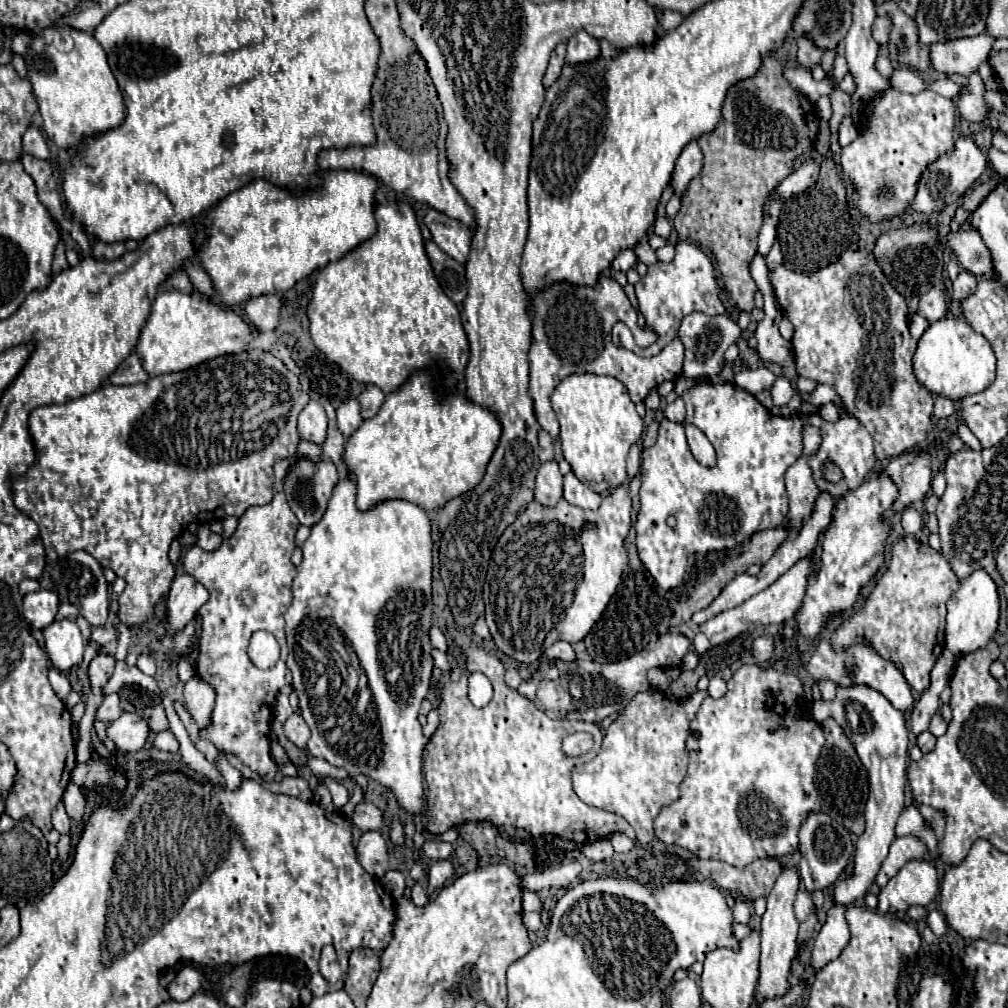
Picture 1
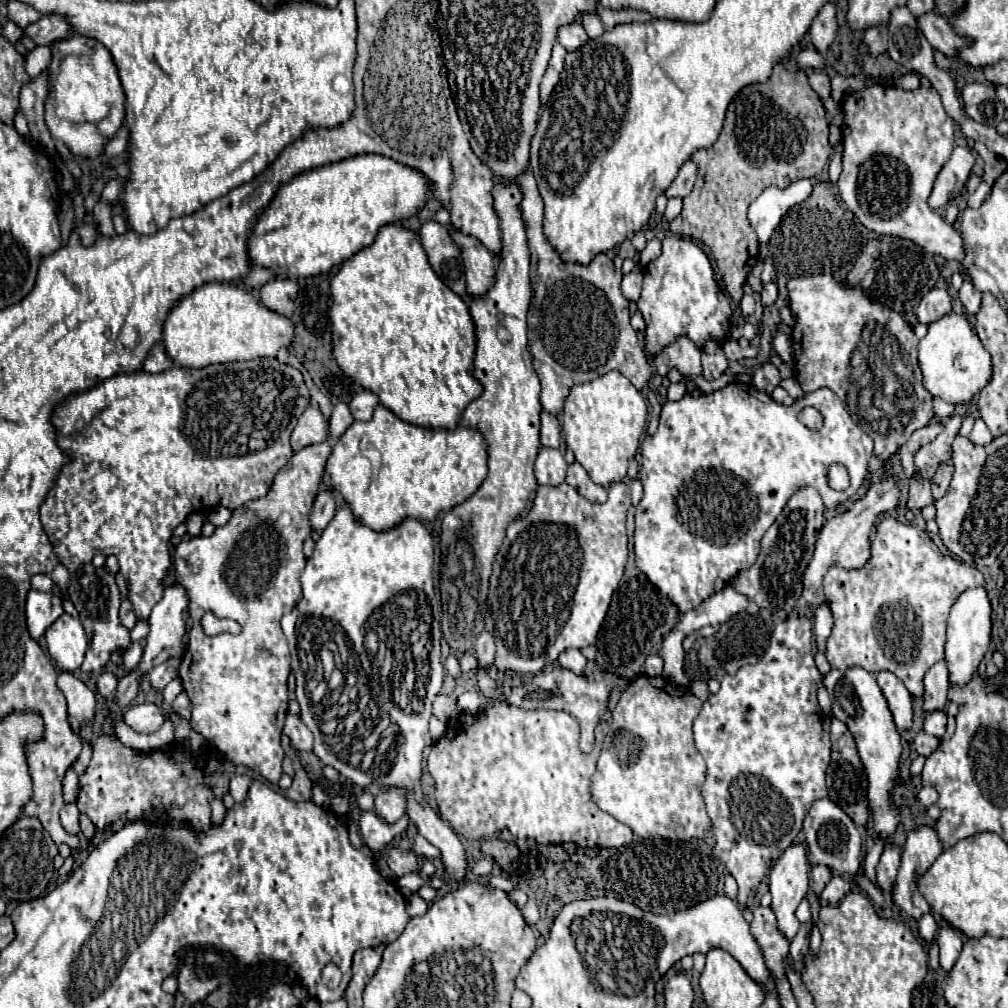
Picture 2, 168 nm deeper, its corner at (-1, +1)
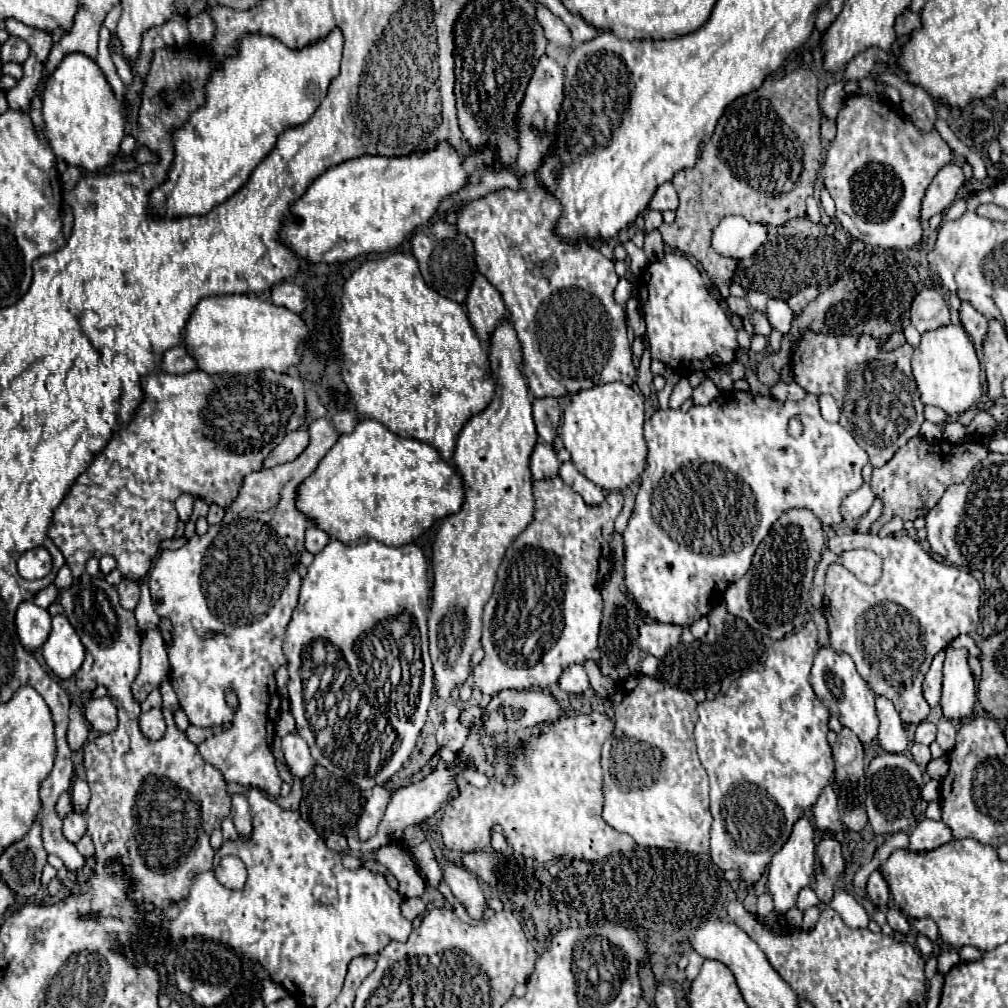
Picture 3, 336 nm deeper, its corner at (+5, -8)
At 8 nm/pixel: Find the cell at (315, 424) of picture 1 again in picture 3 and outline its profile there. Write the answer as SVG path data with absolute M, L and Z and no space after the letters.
M299 428L291 434L287 434L271 452L269 456L263 460L263 466L265 468L273 468L277 464L285 464L285 462L291 462L295 460L305 448L307 448L307 442L309 442L309 434L305 428Z

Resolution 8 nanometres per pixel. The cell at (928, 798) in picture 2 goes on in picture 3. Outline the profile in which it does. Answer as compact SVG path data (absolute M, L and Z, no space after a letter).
M931 778L931 780L923 786L921 794L923 794L923 800L927 800L927 802L939 800L939 780L933 780L933 778Z

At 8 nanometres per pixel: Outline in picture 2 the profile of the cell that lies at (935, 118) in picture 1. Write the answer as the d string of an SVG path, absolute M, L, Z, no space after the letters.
M871 85L863 91L847 95L843 101L843 171L837 181L839 197L847 209L873 233L895 235L915 241L929 253L941 255L943 259L965 259L965 243L961 233L949 225L941 215L935 215L927 205L933 181L945 161L949 159L955 141L955 121L945 111L941 95L935 87L919 87L915 91L905 91L891 85Z

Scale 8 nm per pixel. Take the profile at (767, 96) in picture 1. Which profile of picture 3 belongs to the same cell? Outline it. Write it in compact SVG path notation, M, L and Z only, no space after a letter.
M797 68L783 78L767 76L757 90L733 100L725 108L711 140L701 150L697 164L673 176L671 184L679 194L679 206L675 222L659 226L663 242L673 250L677 248L685 256L697 258L709 272L723 298L729 296L729 284L735 274L737 262L733 258L723 258L715 254L715 250L711 250L711 230L715 228L715 222L729 214L737 214L749 222L761 222L767 226L781 226L789 220L803 218L807 214L805 202L809 196L813 196L817 170L821 168L823 158L819 126L821 116L817 104L817 78L809 68Z

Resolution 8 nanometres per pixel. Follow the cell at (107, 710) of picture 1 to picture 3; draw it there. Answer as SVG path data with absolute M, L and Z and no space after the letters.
M147 630L143 632L141 668L133 682L133 698L143 702L149 692L159 688L159 684L165 680L169 680L169 658L163 636L159 630Z

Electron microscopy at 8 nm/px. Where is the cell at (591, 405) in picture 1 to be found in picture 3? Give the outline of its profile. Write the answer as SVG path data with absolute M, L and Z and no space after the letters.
M623 382L599 384L571 396L563 410L561 440L575 468L607 492L621 492L641 478L647 466L647 442L643 436L643 396Z

